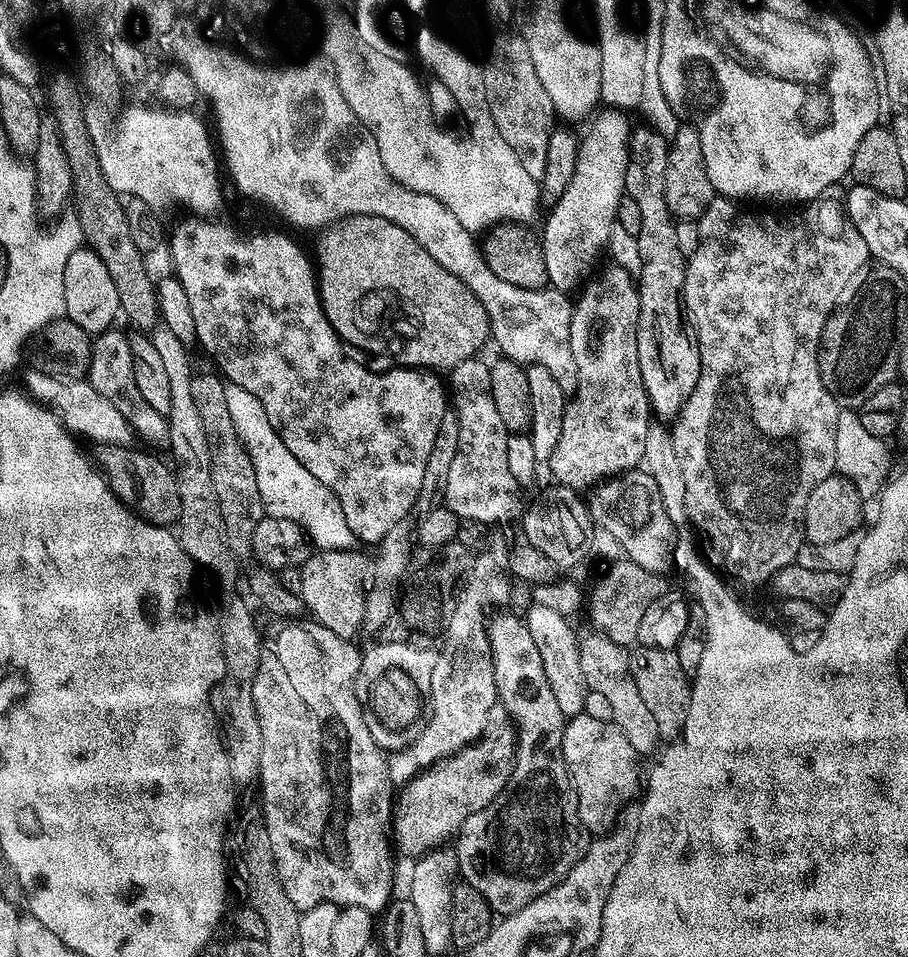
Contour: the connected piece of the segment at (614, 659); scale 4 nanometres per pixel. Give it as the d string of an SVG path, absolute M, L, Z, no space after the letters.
M599 634L591 635L585 640L583 637L578 644L584 680L587 681L589 689L606 694L613 710L613 725L619 728L621 736L628 739L628 744L634 746L636 753L641 757L650 755L652 751L655 753L662 744L660 723L654 718L650 706L646 706L646 702L642 700L642 694L638 690L632 671L629 653L624 653L627 652L625 645L610 642L610 638Z

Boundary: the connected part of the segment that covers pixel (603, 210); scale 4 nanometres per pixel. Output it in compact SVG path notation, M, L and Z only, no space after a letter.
M604 110L604 113L593 122L592 129L580 140L580 149L576 155L578 170L574 178L570 178L570 186L566 186L562 198L558 198L558 202L551 205L549 212L552 213L544 224L544 236L542 232L542 255L545 262L543 275L557 292L575 293L593 275L592 267L595 266L600 252L602 256L605 251L613 227L617 223L619 199L626 194L624 183L628 165L628 140L631 139L633 130L633 125L628 124L624 116L627 115L620 110Z

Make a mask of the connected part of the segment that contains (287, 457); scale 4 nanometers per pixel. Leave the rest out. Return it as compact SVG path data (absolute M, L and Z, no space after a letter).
M232 386L226 394L226 406L230 406L234 430L238 430L238 438L254 462L258 494L262 494L265 513L294 522L317 549L355 549L358 537L350 530L350 526L346 526L346 514L342 514L338 498L322 482L318 482L318 478L314 478L314 474L310 474L310 470L306 470L306 466L302 466L302 462L298 462L290 450L286 450L276 427L270 418L266 418L266 410L262 410L262 402L258 402L254 394Z

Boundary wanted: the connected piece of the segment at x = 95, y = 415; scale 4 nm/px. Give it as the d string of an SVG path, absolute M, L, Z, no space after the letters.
M32 366L24 376L22 388L36 403L44 405L48 411L54 413L61 424L77 437L85 436L86 439L96 440L95 442L100 444L128 446L133 443L132 426L122 418L121 411L110 402L110 398L99 393L87 379L69 380L63 376L51 376Z

